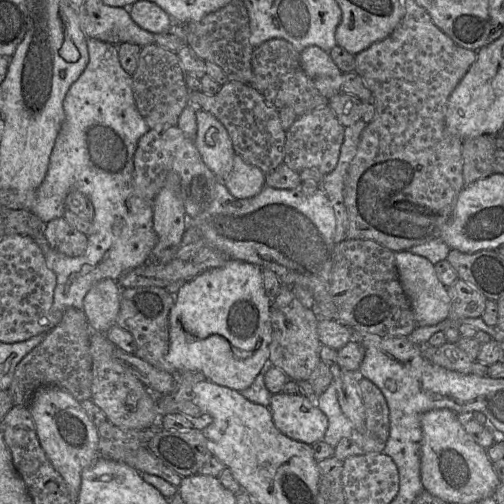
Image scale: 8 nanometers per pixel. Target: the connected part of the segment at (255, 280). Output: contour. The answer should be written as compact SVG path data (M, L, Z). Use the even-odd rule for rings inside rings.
M228 260L224 265L206 270L185 281L175 295L169 312L169 350L166 361L176 373L199 371L215 384L238 392L247 389L266 363L271 342L270 300L267 297L259 266Z

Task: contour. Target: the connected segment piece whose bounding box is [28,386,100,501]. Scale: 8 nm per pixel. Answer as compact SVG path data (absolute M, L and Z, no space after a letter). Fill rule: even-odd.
M42 386L37 389L28 409L34 419L41 447L54 469L64 479L70 497L75 501L80 491L82 471L100 457L97 427L70 393L55 386Z

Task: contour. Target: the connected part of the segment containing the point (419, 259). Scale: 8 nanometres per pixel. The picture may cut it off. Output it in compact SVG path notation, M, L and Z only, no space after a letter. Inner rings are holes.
M409 251L395 252L395 259L400 283L410 301L417 325L431 326L447 319L450 315L451 299L448 288L437 276L435 265L427 258Z

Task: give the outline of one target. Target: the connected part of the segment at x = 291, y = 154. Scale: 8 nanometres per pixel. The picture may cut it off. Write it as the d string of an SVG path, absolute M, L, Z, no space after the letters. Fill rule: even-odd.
M330 106L317 108L297 117L286 131L283 163L299 173L306 168L317 169L324 175L332 172L339 160L344 129Z

